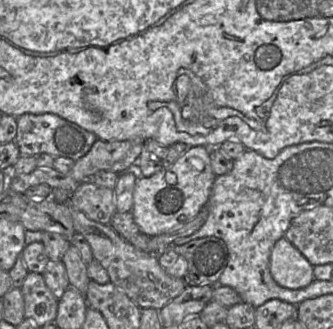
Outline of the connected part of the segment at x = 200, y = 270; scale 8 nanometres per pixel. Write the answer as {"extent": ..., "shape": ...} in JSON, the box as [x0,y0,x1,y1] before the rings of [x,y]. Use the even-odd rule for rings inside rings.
{"extent":[168,237,228,286],"shape":[[[204,237],[184,245],[168,247],[187,260],[188,268],[184,280],[188,286],[217,285],[228,262],[228,248],[217,237]]]}

